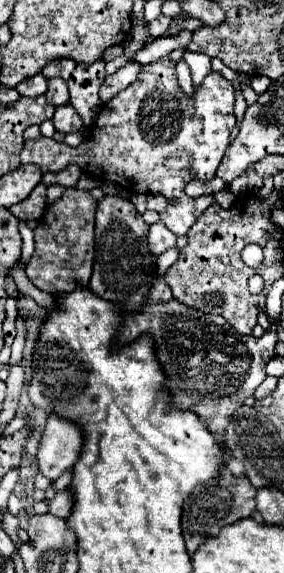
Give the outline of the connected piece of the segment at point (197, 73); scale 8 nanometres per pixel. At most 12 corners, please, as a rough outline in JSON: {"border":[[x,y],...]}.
{"border":[[185,52],[193,78],[193,88],[203,84],[211,72],[211,60],[207,54]]}

